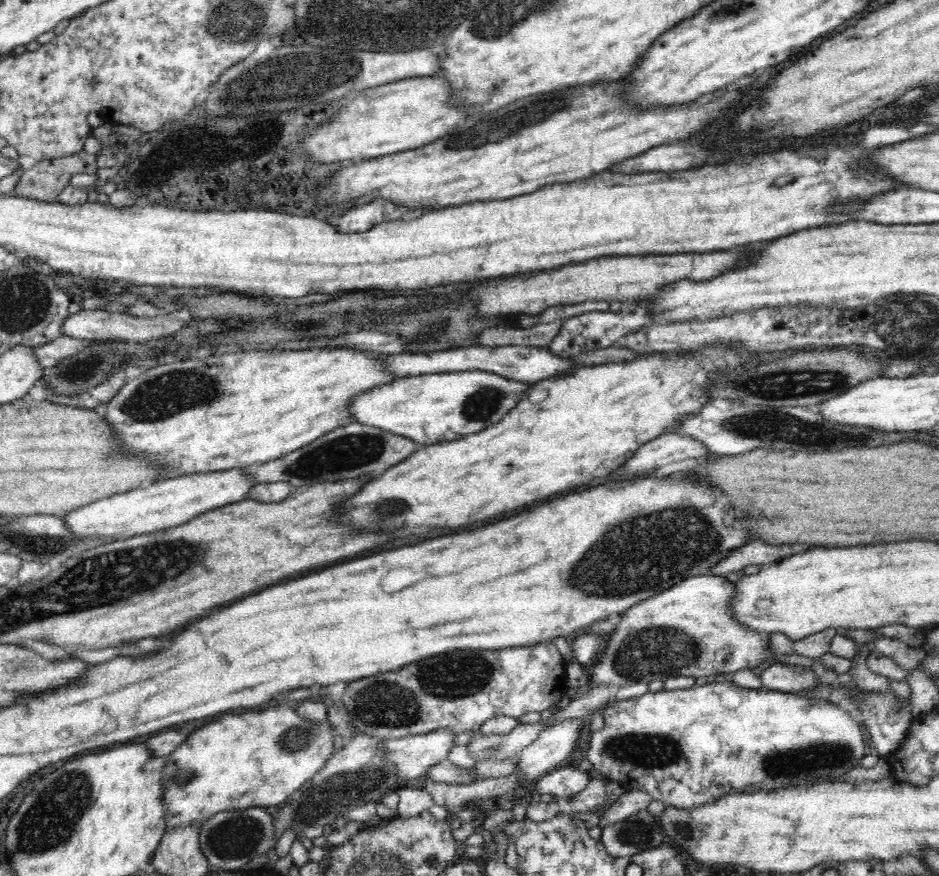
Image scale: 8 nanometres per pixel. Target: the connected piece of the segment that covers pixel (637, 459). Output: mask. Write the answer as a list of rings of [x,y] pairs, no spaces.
[[[664,434],[658,436],[646,444],[642,444],[632,458],[628,458],[628,462],[624,466],[620,466],[618,470],[614,470],[612,474],[642,474],[642,472],[650,472],[654,468],[662,468],[670,462],[680,462],[686,458],[700,458],[708,454],[706,446],[694,442],[692,438],[684,438],[684,436],[674,436],[674,434]]]

